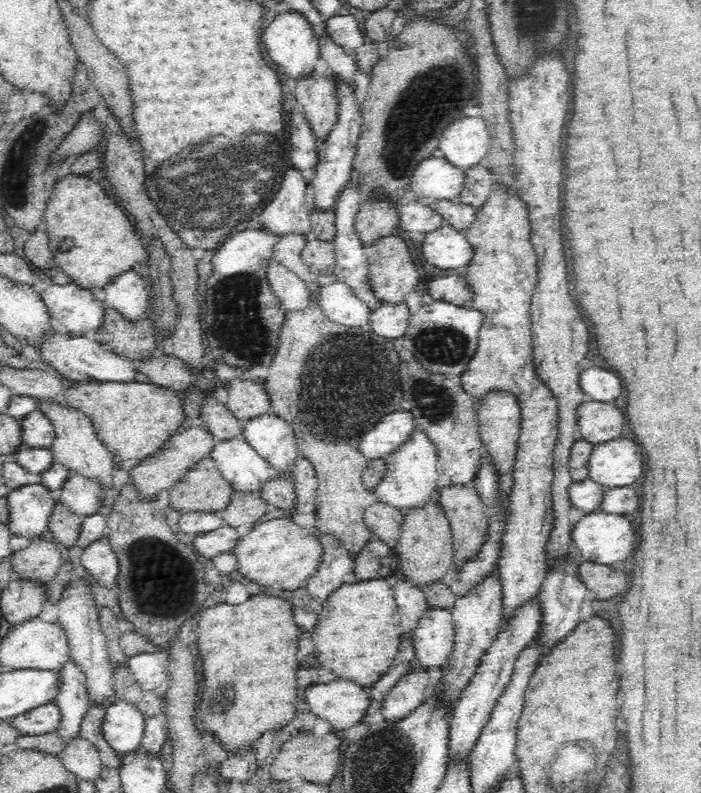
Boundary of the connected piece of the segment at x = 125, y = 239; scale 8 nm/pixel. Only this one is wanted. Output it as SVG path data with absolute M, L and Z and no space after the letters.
M96 148L70 160L70 173L56 182L43 216L56 266L71 277L74 285L89 290L103 288L114 276L146 260L144 240L130 224L130 218L124 214L126 210L116 206L104 188L86 174L102 168L103 155Z

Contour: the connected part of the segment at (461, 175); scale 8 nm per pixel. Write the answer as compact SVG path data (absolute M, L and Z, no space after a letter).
M428 157L421 160L411 176L409 189L415 192L417 200L431 203L434 200L456 200L459 196L465 180L465 171L448 162L444 157Z

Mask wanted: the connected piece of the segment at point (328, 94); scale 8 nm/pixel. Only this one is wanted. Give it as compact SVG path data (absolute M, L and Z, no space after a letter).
M312 70L308 76L298 78L293 90L298 108L312 127L316 139L325 140L333 130L339 115L338 79L320 76Z

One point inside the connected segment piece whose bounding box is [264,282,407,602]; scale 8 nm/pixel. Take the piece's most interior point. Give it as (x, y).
(332, 384)

